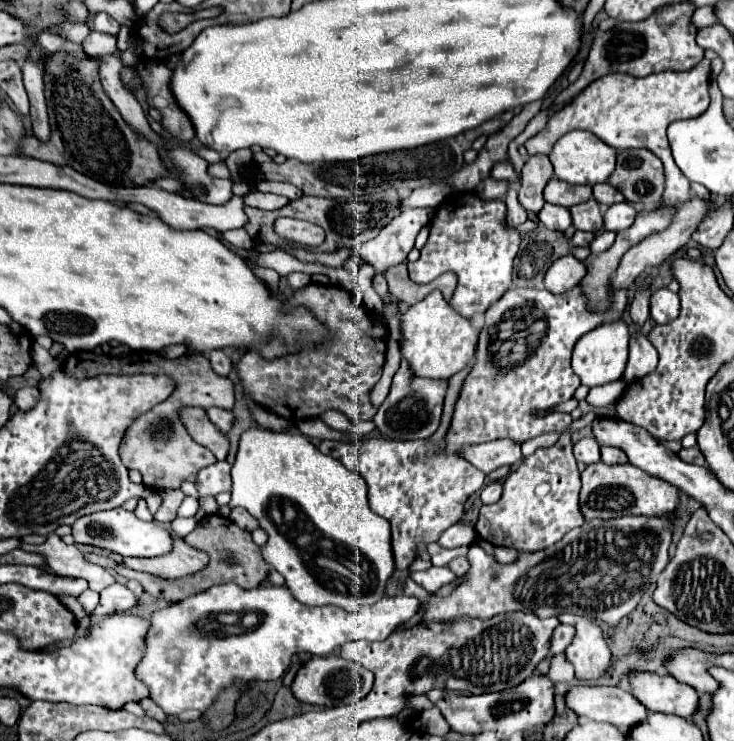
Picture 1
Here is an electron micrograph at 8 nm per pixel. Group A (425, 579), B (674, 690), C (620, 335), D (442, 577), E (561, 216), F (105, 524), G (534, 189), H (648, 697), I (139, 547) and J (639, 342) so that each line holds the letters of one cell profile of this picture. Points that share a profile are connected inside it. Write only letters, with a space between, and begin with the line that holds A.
A D
B H
C
E
F I
G
J

